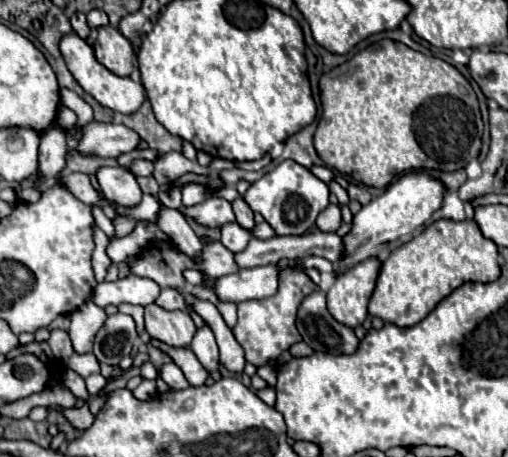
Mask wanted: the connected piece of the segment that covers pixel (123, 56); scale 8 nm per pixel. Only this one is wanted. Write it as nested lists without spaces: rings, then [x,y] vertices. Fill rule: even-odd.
[[[111,26],[98,28],[97,44],[103,50],[101,64],[117,76],[129,76],[135,62],[135,52],[129,40]]]

